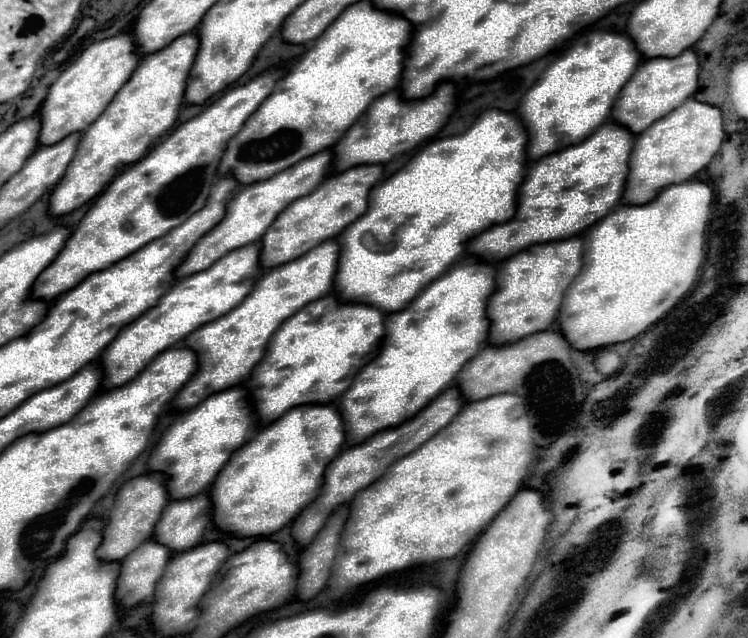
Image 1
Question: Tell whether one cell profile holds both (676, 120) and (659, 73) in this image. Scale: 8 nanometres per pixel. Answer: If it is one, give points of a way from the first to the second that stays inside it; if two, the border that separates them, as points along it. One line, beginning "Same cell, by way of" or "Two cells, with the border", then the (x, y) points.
Two cells, with the border (635, 135), (641, 134), (646, 128), (653, 125), (654, 122), (670, 114), (672, 110), (677, 110), (678, 106), (681, 106), (688, 98), (693, 97)

